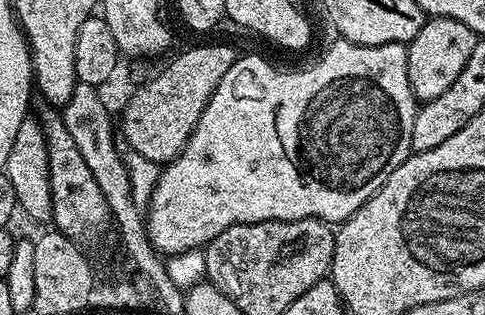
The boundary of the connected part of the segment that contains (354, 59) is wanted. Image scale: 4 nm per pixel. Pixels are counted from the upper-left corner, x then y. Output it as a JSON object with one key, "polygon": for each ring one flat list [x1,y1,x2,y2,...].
{"polygon":[[336,41,325,51,325,56,314,67,306,71,280,71,272,67,261,55,245,55,234,58,231,69,223,73,215,93,209,99,209,104,203,109,187,145,181,155,160,168,158,183,151,193,147,214,144,216,144,227,149,236,149,243,162,256,170,257,182,254,184,251,195,251,204,248,223,229,231,229,231,225,240,223,258,223,259,221,299,221,300,219,321,219,330,225,340,225,355,213,375,194,403,165,403,161,413,151,411,145,411,125,415,125,419,100,413,95,413,90,407,77,408,46,404,43,388,43,387,45,359,45,348,41]]}

